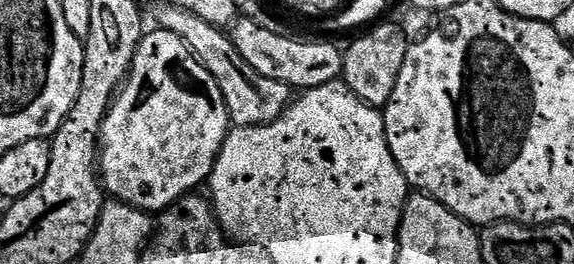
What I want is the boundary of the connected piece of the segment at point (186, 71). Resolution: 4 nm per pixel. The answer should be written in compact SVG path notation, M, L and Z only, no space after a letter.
M155 28L152 34L144 33L139 40L139 47L131 61L131 73L127 75L121 89L118 91L117 97L114 99L113 105L107 111L107 115L103 118L103 125L99 128L99 145L97 147L97 170L101 175L101 186L104 191L111 193L110 197L114 201L122 202L126 206L132 206L135 210L144 212L162 212L169 206L174 206L181 198L186 198L199 185L206 183L210 179L217 156L221 152L221 148L225 144L229 133L229 119L227 109L223 103L223 98L219 94L215 81L211 78L211 74L203 65L199 63L198 58L192 54L186 44L181 41L171 30Z

